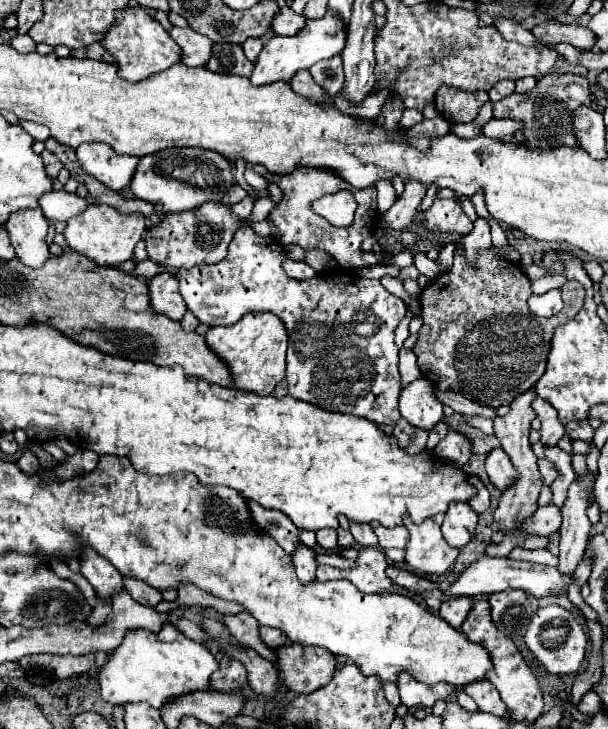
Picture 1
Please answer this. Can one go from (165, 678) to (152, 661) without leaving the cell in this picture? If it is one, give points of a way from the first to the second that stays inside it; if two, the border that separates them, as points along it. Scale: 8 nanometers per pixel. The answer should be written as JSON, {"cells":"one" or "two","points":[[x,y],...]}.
{"cells":"one","points":[[163,667]]}

